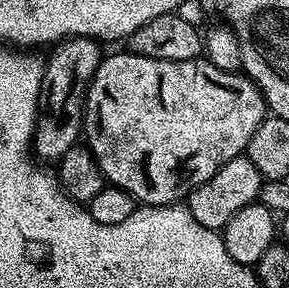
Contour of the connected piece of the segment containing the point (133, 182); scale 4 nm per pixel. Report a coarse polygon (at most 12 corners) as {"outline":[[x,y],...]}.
{"outline":[[128,50],[84,147],[141,206],[184,201],[267,115],[241,72]]}

